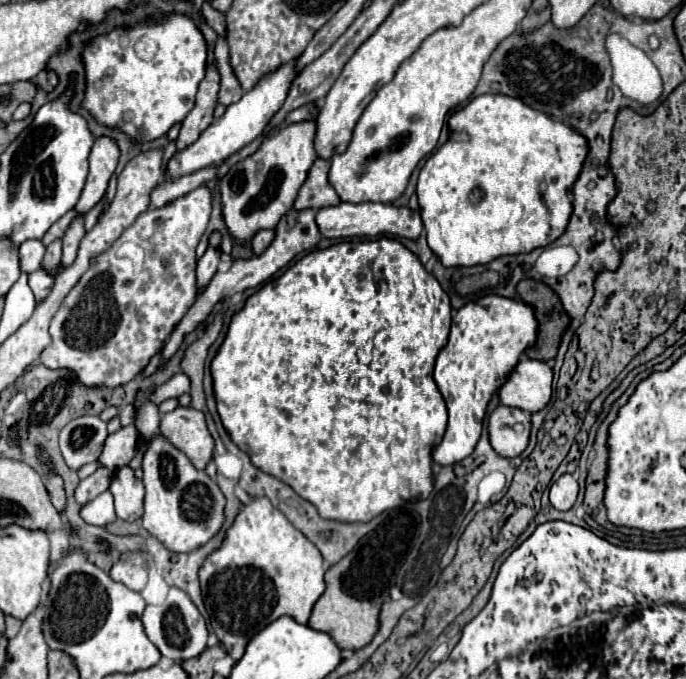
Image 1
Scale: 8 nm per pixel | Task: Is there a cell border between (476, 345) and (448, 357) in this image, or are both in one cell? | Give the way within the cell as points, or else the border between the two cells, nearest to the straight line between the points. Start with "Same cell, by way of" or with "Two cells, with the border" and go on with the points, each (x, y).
Same cell, by way of (463, 357)

